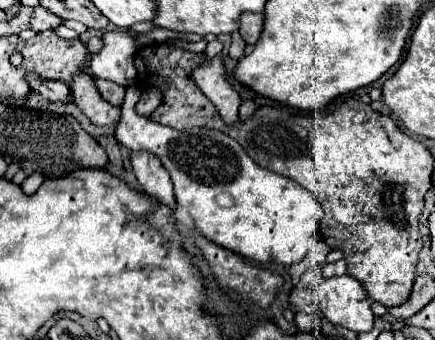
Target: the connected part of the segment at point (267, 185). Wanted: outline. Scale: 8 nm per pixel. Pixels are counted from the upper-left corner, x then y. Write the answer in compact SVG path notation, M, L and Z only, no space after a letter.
M129 86L126 91L126 99L122 105L122 119L116 125L114 137L124 147L130 147L134 151L146 149L160 157L162 165L168 169L172 181L174 181L174 193L178 205L186 207L188 213L194 217L198 231L212 241L214 245L228 249L252 263L280 263L280 265L294 265L304 259L308 249L316 243L318 235L318 221L322 219L324 211L320 203L314 199L314 195L306 189L302 189L296 181L290 181L288 177L282 177L274 171L258 167L238 145L234 139L214 133L208 129L192 129L192 131L176 131L164 125L158 125L150 121L148 117L142 117L135 111L135 105L141 97L141 91L134 86Z

